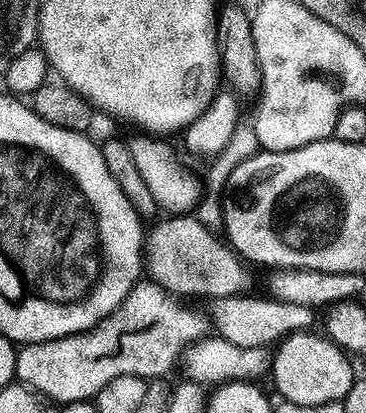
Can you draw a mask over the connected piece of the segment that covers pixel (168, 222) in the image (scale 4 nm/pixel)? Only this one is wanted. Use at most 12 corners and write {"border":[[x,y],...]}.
{"border":[[196,216],[143,238],[148,281],[205,300],[246,289],[232,246]]}

